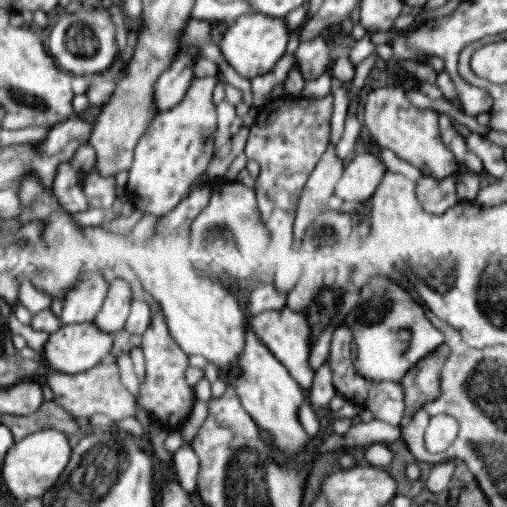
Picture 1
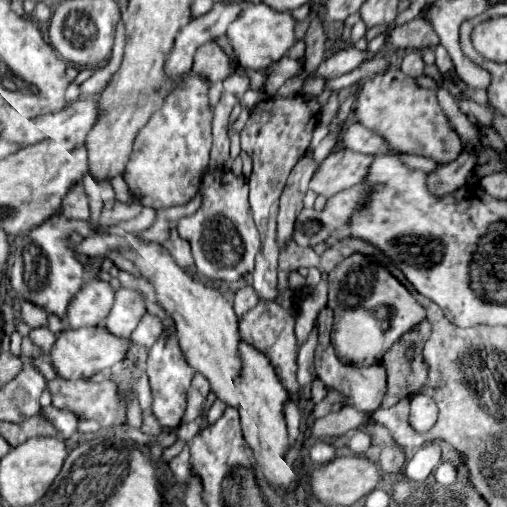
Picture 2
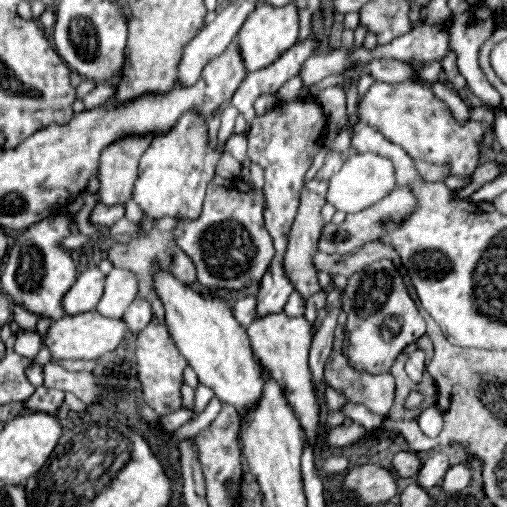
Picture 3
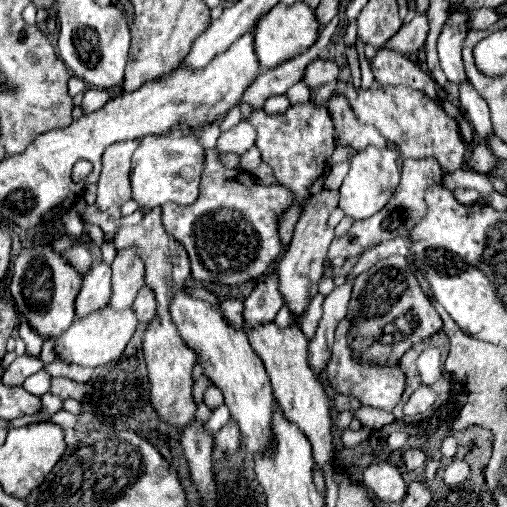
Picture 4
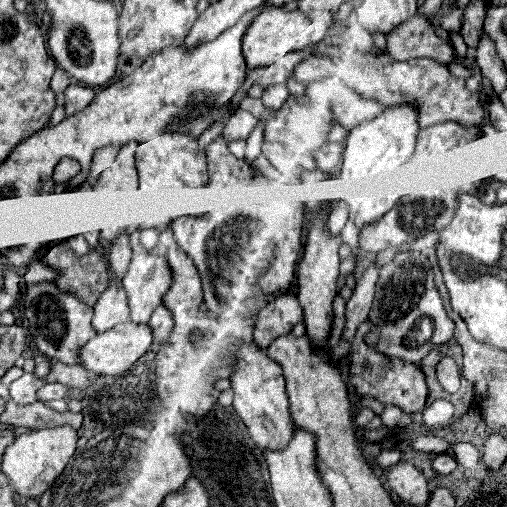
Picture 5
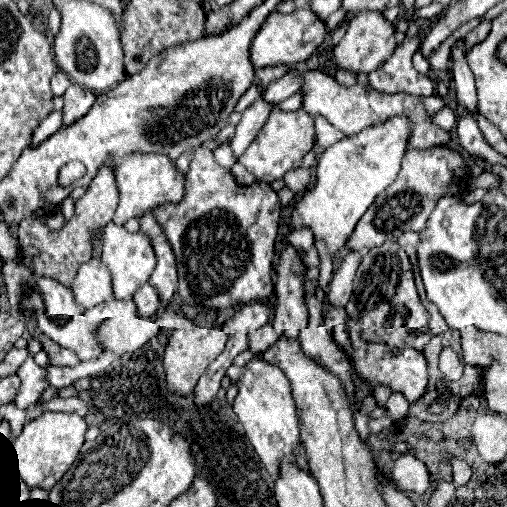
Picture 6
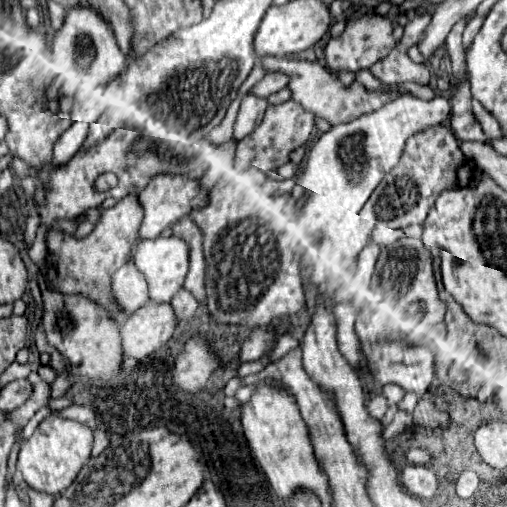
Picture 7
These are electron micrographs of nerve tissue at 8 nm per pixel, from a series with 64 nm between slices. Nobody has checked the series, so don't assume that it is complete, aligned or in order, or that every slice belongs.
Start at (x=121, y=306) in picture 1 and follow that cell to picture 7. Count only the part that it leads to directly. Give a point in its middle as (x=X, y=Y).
(x=165, y=261)

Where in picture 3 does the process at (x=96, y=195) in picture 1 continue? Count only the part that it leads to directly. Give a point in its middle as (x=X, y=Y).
(x=103, y=216)

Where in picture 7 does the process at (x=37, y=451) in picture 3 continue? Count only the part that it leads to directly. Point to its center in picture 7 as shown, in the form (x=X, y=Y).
(x=50, y=462)

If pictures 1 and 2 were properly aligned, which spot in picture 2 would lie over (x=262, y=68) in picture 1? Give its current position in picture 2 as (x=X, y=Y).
(x=264, y=61)

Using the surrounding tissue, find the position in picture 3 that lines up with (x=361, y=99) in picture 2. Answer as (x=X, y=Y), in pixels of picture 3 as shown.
(x=372, y=103)

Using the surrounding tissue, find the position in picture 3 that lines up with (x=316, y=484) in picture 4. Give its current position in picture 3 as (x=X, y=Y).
(x=306, y=480)

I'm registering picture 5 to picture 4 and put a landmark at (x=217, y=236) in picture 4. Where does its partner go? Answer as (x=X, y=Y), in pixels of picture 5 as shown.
(x=231, y=253)

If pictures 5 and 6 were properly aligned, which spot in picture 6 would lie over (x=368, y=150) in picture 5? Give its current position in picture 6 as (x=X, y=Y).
(x=345, y=175)

